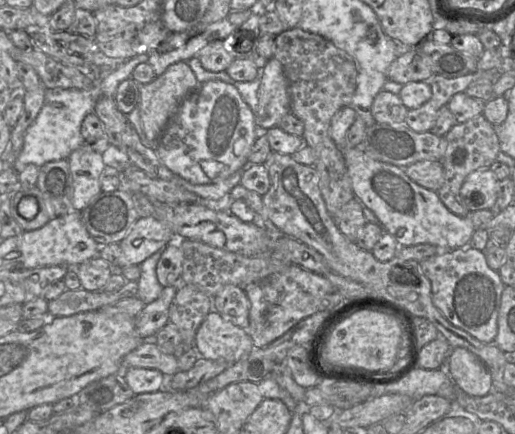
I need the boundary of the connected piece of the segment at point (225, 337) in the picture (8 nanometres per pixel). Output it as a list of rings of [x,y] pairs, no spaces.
[[[213,309],[196,332],[194,348],[200,357],[232,364],[250,353],[254,345],[248,330]]]

